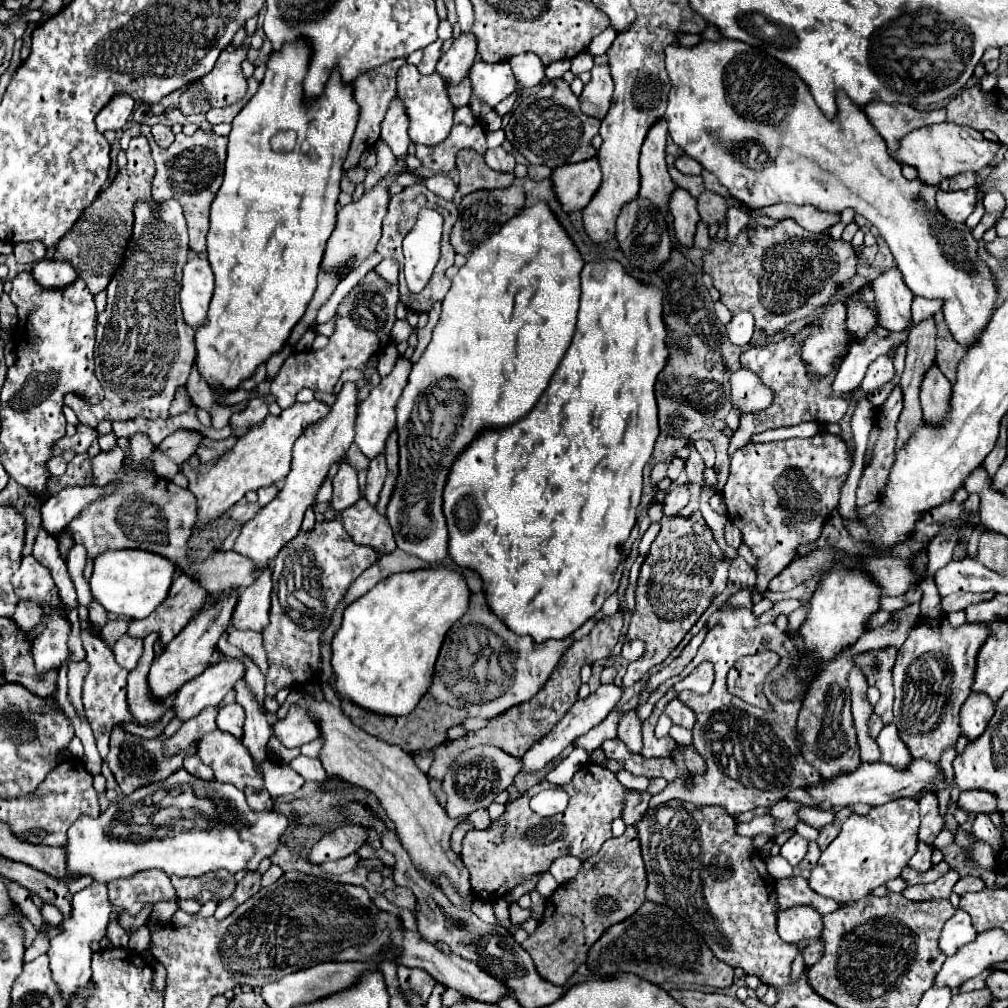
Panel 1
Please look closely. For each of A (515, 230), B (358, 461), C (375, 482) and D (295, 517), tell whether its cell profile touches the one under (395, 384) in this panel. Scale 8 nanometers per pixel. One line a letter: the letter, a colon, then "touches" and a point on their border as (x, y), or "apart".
A: touches (399, 397)
B: touches (361, 450)
C: touches (378, 453)
D: touches (355, 422)

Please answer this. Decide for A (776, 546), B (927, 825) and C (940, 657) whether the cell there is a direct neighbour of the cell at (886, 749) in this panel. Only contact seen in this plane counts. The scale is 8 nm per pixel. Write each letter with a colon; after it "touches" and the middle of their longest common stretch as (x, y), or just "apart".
A: apart
B: apart
C: touches (903, 740)

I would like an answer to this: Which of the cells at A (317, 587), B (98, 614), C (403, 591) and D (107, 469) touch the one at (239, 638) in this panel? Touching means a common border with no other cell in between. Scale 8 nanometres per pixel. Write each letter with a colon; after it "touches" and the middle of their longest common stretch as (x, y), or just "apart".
A: touches (266, 653)
B: apart
C: apart
D: apart

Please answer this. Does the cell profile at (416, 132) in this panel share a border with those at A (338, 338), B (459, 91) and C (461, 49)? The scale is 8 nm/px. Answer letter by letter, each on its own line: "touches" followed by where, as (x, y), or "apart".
A: apart
B: touches (449, 97)
C: touches (441, 77)

